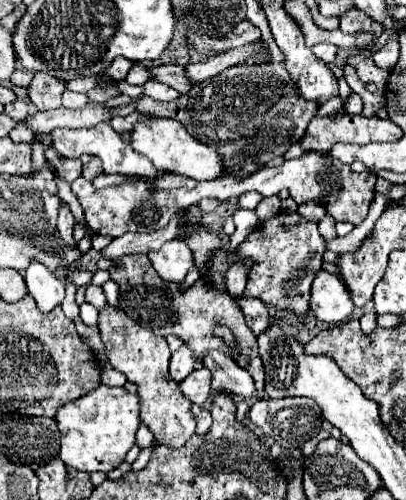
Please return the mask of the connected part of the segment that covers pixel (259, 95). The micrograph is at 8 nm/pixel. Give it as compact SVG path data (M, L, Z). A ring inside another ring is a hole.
M270 61L246 63L204 81L190 93L180 95L176 101L158 102L144 95L138 103L120 109L106 109L104 105L92 103L86 103L80 109L58 107L54 111L34 113L24 121L24 125L32 127L36 135L42 135L50 133L56 127L94 127L101 123L102 119L108 121L116 116L126 117L132 111L174 117L176 121L184 123L184 127L194 139L214 147L224 157L224 163L232 169L232 173L246 177L252 171L258 171L260 165L284 155L292 143L304 137L310 119L318 111L318 103L308 103L306 99L300 99L298 93L300 91L296 91L296 85L292 83L288 71L284 71L284 65ZM238 107L244 107L244 111L240 113Z

